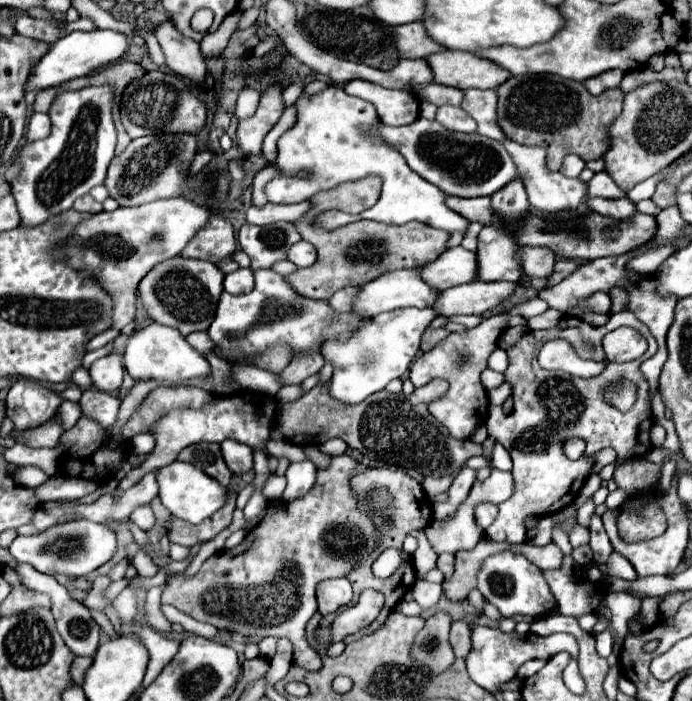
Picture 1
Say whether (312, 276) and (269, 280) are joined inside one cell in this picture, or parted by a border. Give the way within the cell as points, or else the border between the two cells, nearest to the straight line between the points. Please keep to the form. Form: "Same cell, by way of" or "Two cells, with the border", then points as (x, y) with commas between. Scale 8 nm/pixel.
Two cells, with the border (286, 276), (288, 284), (291, 284), (292, 288), (297, 293), (300, 293), (300, 296), (310, 297), (312, 298), (312, 300), (329, 300)

